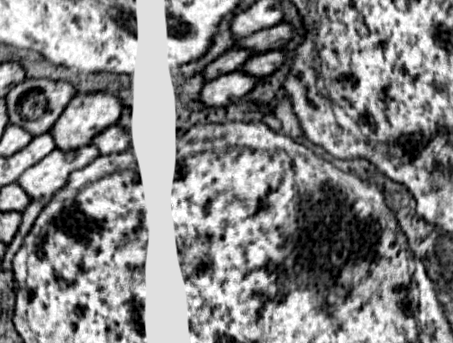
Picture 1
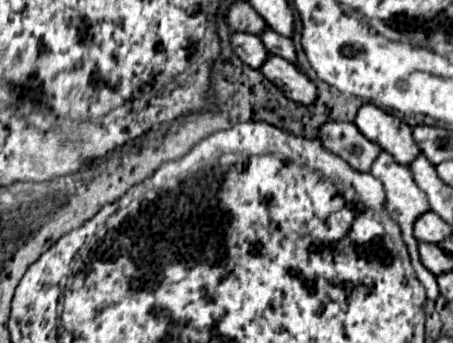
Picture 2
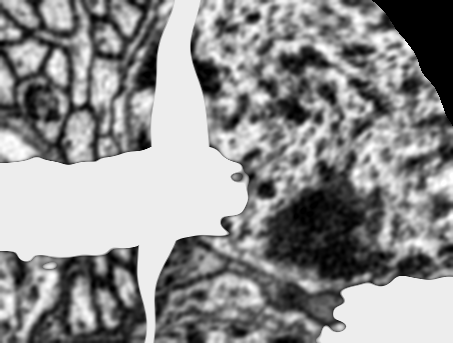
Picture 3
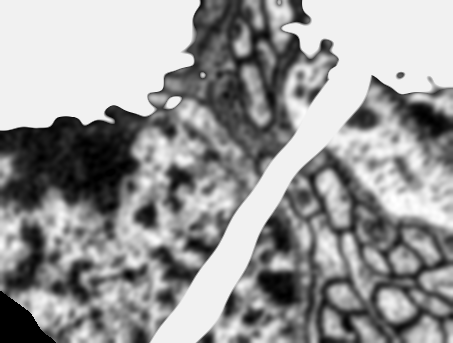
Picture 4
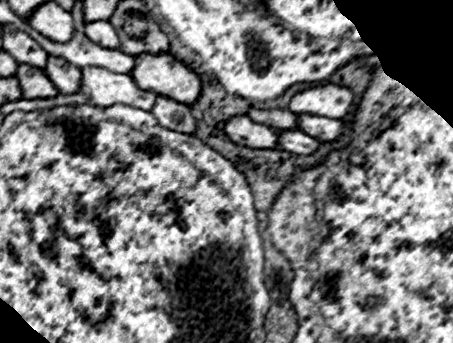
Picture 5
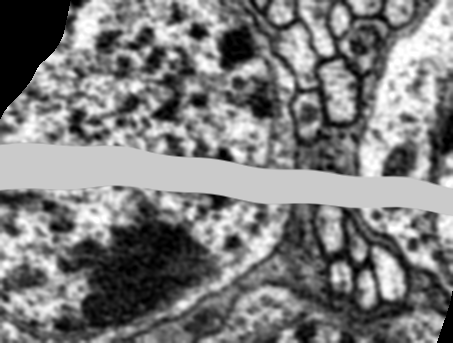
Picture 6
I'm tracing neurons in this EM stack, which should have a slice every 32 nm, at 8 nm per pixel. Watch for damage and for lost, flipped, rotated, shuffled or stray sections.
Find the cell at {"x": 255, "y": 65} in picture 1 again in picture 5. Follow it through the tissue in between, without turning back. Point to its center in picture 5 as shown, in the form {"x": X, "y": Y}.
{"x": 294, "y": 142}

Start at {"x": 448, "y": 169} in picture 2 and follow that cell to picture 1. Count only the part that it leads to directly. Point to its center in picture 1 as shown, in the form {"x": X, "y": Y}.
{"x": 14, "y": 139}

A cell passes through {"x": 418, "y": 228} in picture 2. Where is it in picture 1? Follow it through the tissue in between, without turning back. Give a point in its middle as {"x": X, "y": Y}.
{"x": 10, "y": 199}

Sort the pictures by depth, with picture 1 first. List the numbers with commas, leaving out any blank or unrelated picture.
1, 3, 5, 6, 4, 2

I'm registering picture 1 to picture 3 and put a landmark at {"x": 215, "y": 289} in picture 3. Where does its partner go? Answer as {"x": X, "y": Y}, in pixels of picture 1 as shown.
{"x": 317, "y": 119}

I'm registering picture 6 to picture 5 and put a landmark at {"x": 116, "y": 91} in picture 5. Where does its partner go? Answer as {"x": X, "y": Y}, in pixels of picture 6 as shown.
{"x": 297, "y": 54}

